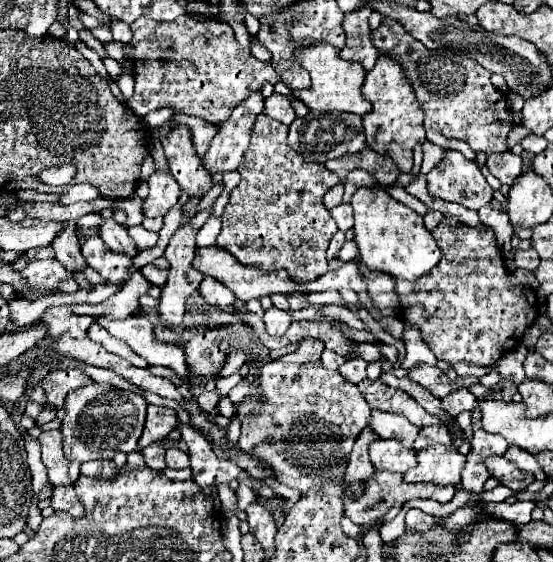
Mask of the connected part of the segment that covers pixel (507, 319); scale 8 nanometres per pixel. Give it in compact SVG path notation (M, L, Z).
M445 217L441 219L441 223L431 231L433 233L433 239L437 241L439 247L443 247L443 255L453 255L453 257L443 257L427 275L423 275L423 279L419 279L419 283L397 283L397 293L399 293L399 299L401 299L401 311L405 315L405 321L411 323L411 325L417 325L421 329L421 335L423 335L423 341L429 345L429 349L435 353L435 357L439 361L445 361L445 363L457 363L457 361L467 361L467 363L477 363L477 365L489 365L493 361L497 361L501 355L505 355L507 351L515 349L519 343L521 343L521 335L523 331L533 325L535 321L535 291L521 285L513 273L509 273L509 269L505 267L505 261L503 261L503 255L495 243L495 233L491 233L489 229L485 231L475 231L475 227L467 227L465 223L459 223L457 219L451 219L451 217Z

